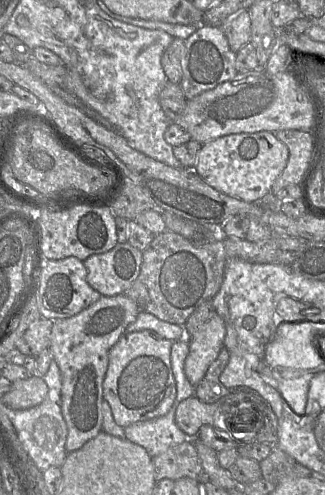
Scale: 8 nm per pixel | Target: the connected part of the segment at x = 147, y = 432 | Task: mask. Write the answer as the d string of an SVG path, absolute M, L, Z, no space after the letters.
M104 400L101 405L103 416L102 431L142 446L153 459L171 446L185 441L191 443L191 437L185 434L176 423L175 413L178 404L175 400L173 407L162 417L137 422L122 428L115 423L111 407Z

